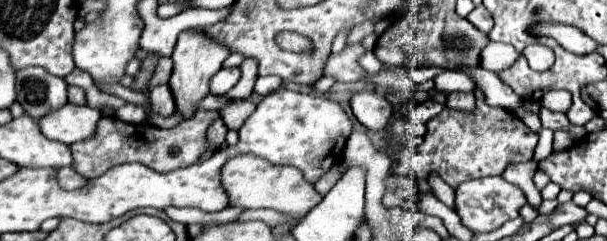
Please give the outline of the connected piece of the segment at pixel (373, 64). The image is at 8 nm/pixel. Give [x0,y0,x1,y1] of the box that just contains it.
[359,51,384,73]

